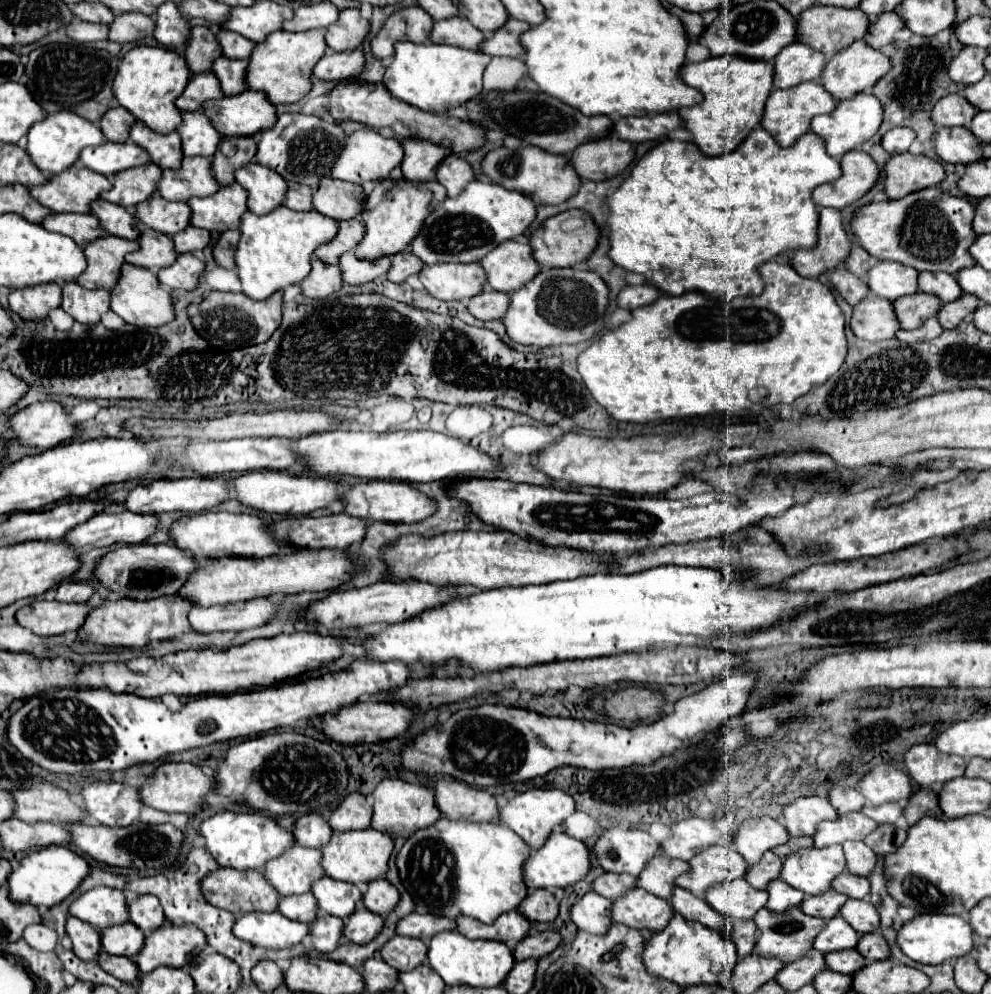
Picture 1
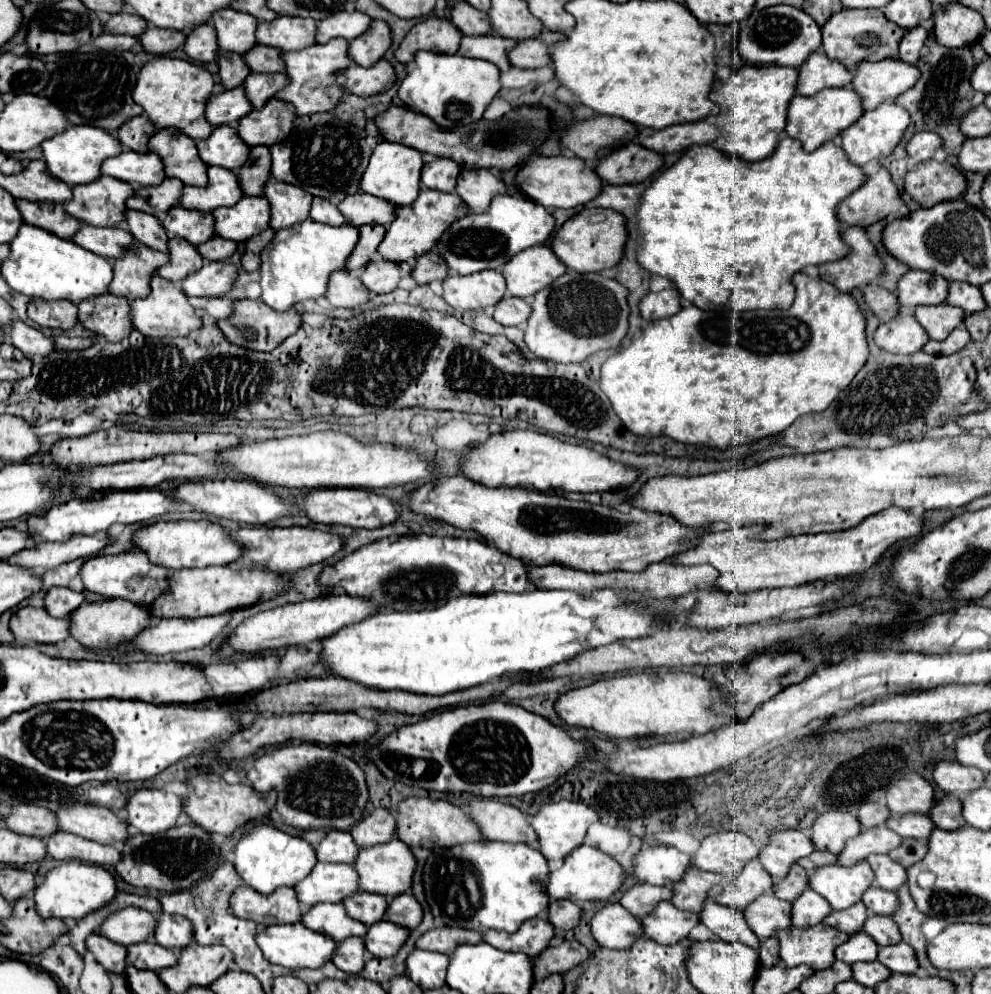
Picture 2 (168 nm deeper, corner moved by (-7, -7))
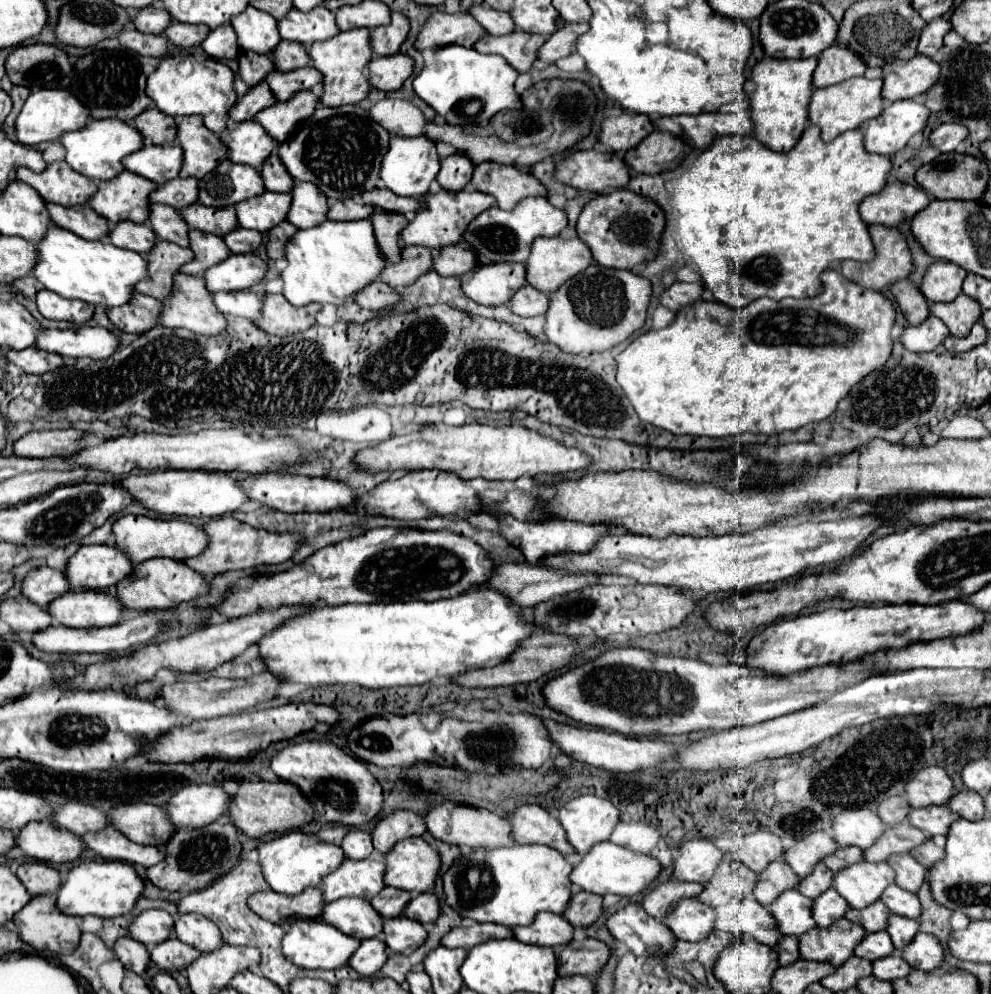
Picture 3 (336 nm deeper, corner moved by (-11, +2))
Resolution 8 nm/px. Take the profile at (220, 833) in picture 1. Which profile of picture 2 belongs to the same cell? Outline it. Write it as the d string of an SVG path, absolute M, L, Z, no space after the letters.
M252 825L246 829L246 833L242 835L242 839L234 845L234 867L236 873L244 879L246 885L254 887L260 893L272 893L272 889L276 887L292 887L296 885L300 879L304 879L312 867L316 865L316 853L314 847L300 839L300 837L292 837L272 825Z

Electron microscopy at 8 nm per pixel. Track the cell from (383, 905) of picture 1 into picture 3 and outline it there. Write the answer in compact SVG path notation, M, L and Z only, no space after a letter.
M424 892L418 894L414 900L410 900L410 904L404 910L404 916L408 916L410 920L418 920L426 926L434 924L440 916L440 904L438 898L432 892Z

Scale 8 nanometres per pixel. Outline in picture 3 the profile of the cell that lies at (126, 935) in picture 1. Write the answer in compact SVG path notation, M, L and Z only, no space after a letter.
M170 938L162 944L152 946L150 954L152 954L152 962L166 972L186 970L188 964L192 964L192 960L196 960L200 956L200 952L196 948L180 942L178 938Z

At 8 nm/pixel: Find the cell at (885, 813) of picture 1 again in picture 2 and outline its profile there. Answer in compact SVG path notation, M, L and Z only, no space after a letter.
M906 813L900 817L888 817L886 825L896 831L900 837L912 837L912 839L922 839L928 841L930 831L934 829L932 821L924 813Z

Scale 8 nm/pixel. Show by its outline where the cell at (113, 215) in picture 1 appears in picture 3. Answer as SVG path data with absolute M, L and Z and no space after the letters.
M152 204L150 210L150 222L160 240L174 242L178 246L188 246L188 224L184 224L184 218L172 208L164 204Z

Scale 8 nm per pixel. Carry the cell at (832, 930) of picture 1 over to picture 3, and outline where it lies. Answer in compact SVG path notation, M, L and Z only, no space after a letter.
M876 932L876 934L868 934L858 946L856 946L856 956L860 958L866 958L870 962L874 960L880 960L880 958L886 958L894 952L894 944L888 936L888 932Z

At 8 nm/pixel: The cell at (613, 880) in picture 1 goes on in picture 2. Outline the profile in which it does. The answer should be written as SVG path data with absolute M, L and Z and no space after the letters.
M636 883L634 887L630 887L622 895L620 905L626 907L634 917L644 917L654 909L654 905L658 901L664 901L664 899L670 899L670 897L672 897L670 887L656 887L656 885L648 885L648 883Z

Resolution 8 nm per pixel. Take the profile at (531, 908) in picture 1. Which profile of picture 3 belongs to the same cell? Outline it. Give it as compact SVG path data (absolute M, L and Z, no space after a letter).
M578 892L572 896L564 918L572 924L572 926L592 926L600 916L604 914L602 908L602 898L598 894L590 894L590 892Z

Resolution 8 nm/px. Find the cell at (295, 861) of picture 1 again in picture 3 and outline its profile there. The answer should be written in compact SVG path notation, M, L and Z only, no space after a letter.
M374 850L366 860L346 860L336 872L324 878L324 902L340 900L346 896L360 896L370 900L384 884L386 870L384 856Z

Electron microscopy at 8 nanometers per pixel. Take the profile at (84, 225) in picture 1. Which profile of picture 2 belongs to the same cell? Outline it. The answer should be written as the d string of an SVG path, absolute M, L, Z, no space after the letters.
M82 225L78 233L72 237L72 241L96 255L102 255L106 259L116 259L132 243L132 235L124 227Z

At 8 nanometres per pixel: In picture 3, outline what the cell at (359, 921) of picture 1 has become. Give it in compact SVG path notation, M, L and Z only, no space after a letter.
M406 916L388 918L384 922L384 942L392 952L402 954L408 948L416 950L426 942L426 938L428 938L426 928L420 922L410 920Z

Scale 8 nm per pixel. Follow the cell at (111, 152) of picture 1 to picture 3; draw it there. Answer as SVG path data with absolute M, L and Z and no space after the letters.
M146 144L142 150L124 158L126 170L140 174L156 184L164 184L178 176L184 152L180 146L154 146Z

